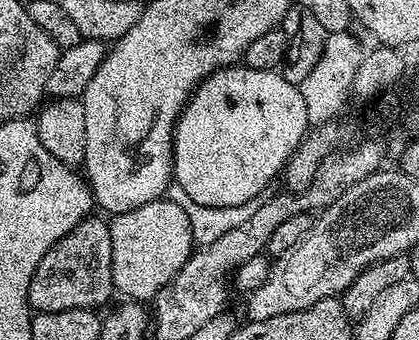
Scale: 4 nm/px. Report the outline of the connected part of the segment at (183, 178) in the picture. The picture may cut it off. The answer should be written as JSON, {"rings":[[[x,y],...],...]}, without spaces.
{"rings":[[[243,63],[218,69],[207,80],[201,82],[201,86],[193,92],[193,96],[189,98],[185,105],[185,110],[177,118],[177,128],[173,130],[173,181],[179,187],[183,187],[183,191],[187,191],[187,195],[191,195],[191,199],[195,203],[199,203],[203,207],[239,207],[248,201],[257,201],[266,192],[264,189],[276,177],[278,180],[282,176],[284,167],[289,161],[289,156],[300,147],[310,128],[307,119],[307,106],[303,104],[303,95],[300,88],[287,83],[284,72],[271,69],[249,69]]]}

